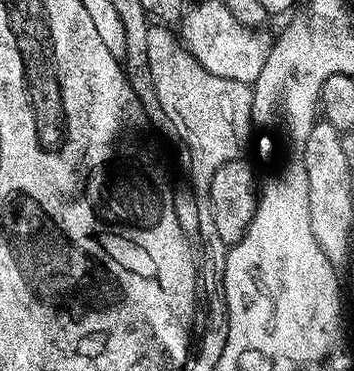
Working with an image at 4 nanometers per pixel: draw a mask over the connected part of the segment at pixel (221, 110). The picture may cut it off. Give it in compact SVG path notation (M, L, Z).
M152 25L148 29L148 66L152 68L152 82L156 85L156 97L162 102L172 125L176 125L176 133L180 143L190 150L190 184L196 193L196 206L200 216L200 329L206 333L206 347L224 347L228 337L228 309L226 294L222 291L224 281L224 265L228 244L220 241L220 232L216 229L216 220L212 213L212 177L220 165L228 165L243 158L242 150L246 142L252 139L252 101L254 88L251 84L218 77L204 69L196 57L185 49L179 36L169 26Z

